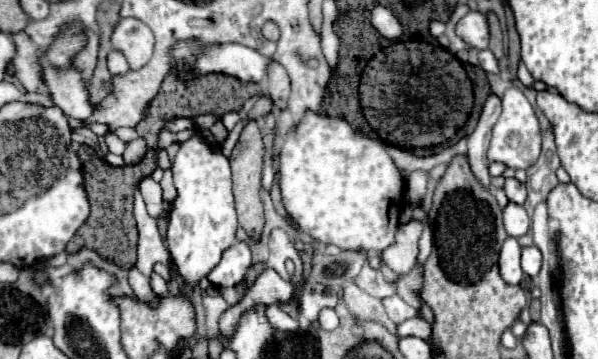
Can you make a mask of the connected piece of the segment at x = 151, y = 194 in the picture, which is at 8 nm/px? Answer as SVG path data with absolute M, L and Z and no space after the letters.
M151 176L145 178L141 184L139 184L139 190L143 194L143 200L147 204L147 212L151 216L159 216L163 212L163 190L161 190L161 184L155 182Z

